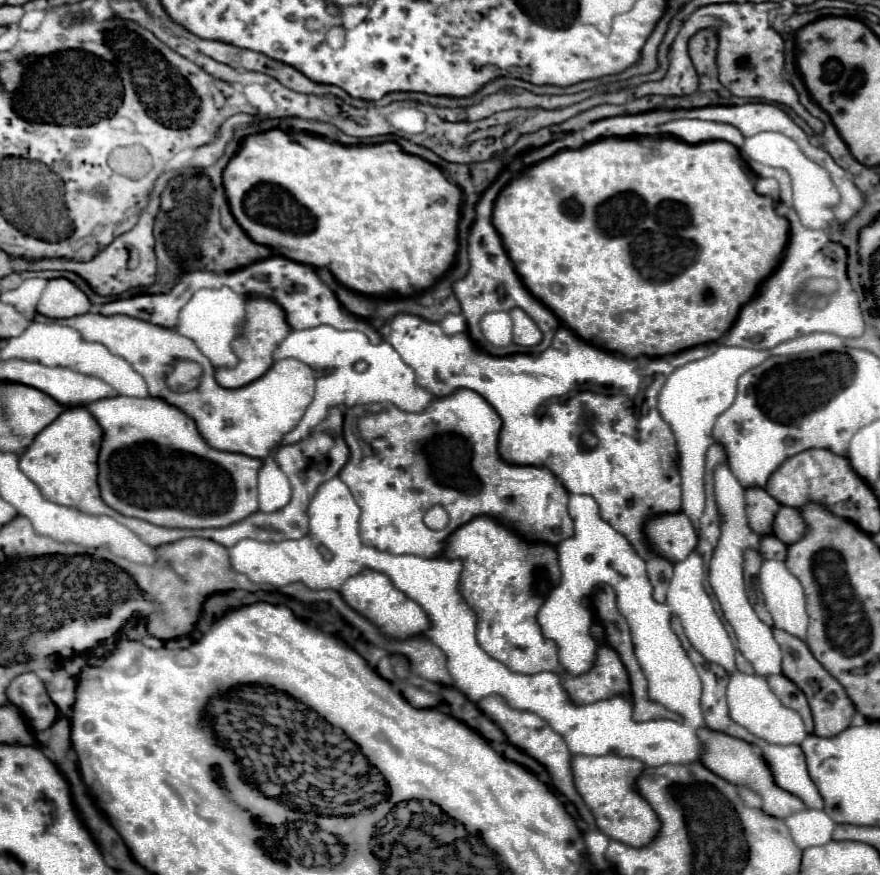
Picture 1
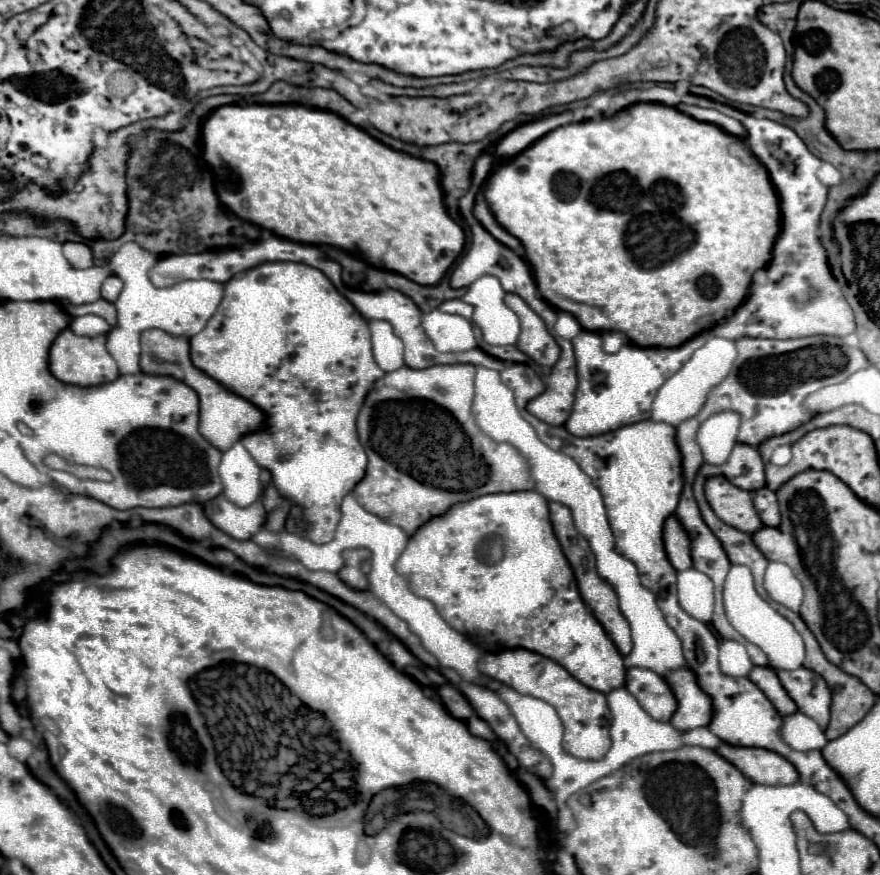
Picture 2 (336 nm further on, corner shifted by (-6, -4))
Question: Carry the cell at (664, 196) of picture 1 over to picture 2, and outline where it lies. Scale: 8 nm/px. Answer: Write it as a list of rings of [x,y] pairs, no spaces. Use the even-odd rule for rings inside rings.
[[[637,103],[609,119],[597,117],[597,121],[591,119],[557,127],[519,153],[513,161],[499,165],[487,181],[485,199],[501,227],[505,227],[525,247],[525,257],[533,267],[537,289],[547,303],[571,313],[587,331],[619,331],[639,347],[679,347],[701,329],[711,329],[713,323],[727,315],[727,311],[737,309],[747,297],[753,273],[771,261],[781,217],[779,199],[767,169],[751,155],[749,147],[745,147],[741,139],[725,133],[717,125],[695,121],[693,117],[661,103]]]

